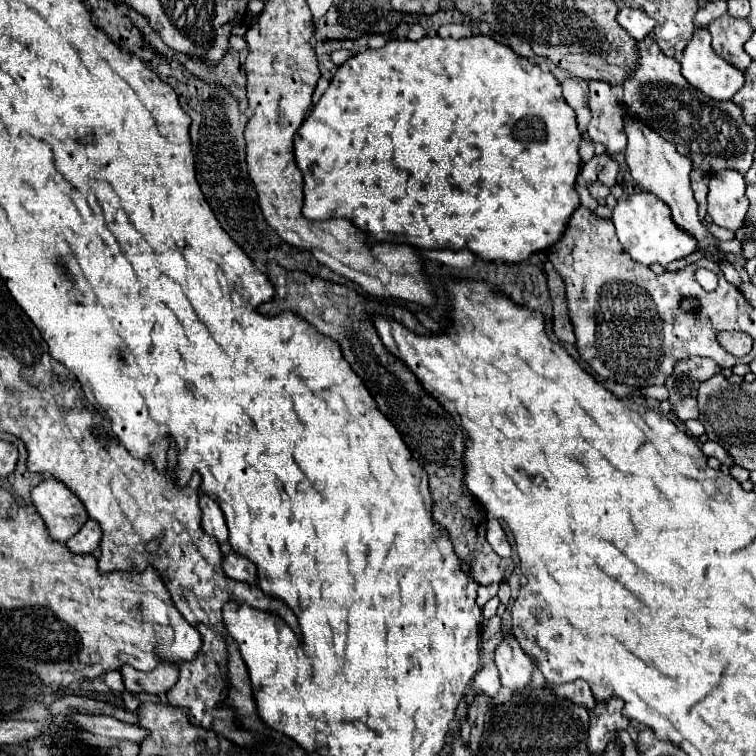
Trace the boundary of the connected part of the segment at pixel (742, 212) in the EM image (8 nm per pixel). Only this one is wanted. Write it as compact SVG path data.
M723 171L709 181L709 215L715 225L737 231L747 215L749 201L745 197L745 179L737 171Z

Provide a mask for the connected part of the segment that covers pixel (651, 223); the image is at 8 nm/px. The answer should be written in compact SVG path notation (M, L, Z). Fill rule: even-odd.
M641 191L635 195L623 195L617 199L617 207L613 209L613 225L617 229L617 237L623 245L623 249L639 263L651 265L661 263L667 265L675 259L683 259L691 255L697 249L697 243L689 233L681 233L677 225L673 225L673 219L669 217L669 205L665 205L659 197L655 197L649 191Z

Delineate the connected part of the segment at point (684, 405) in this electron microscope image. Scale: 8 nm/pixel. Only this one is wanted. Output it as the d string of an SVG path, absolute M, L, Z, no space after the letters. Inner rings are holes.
M693 357L677 363L675 373L667 379L665 387L669 391L669 403L673 413L681 419L699 419L697 411L697 389L703 381L717 375L721 369L709 357Z

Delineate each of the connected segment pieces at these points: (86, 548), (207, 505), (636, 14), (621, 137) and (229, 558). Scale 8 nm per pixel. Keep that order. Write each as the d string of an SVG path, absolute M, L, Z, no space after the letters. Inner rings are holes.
M89 519L65 545L69 547L71 553L77 553L77 555L85 555L85 553L97 553L97 547L99 547L99 541L101 541L101 529L99 529L99 523Z
M203 493L199 495L199 505L201 505L201 513L203 513L203 517L201 517L203 531L207 535L215 537L221 545L227 543L227 525L225 525L225 517L223 517L219 505Z
M623 7L617 13L617 21L619 25L635 39L641 41L649 35L649 31L655 27L655 21L651 17L647 17L645 11L641 9L633 9L633 7Z
M589 81L589 91L591 121L587 125L587 133L593 141L601 141L605 145L605 153L609 157L615 157L627 145L619 99L603 81Z
M229 551L225 555L223 569L235 581L245 581L247 585L257 585L257 569L255 569L255 565L249 559L245 559L245 557L241 557L241 555L233 553L233 551Z

